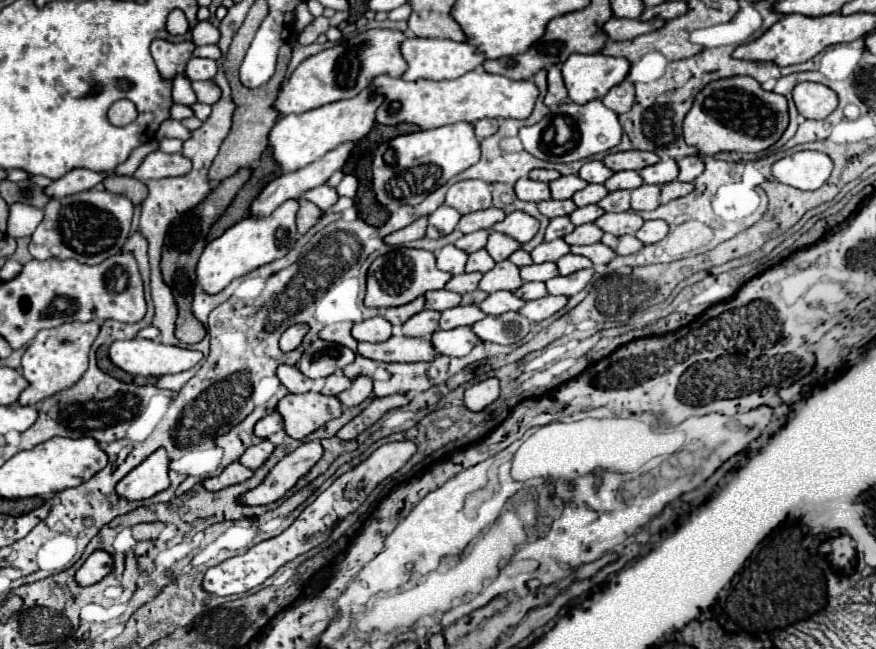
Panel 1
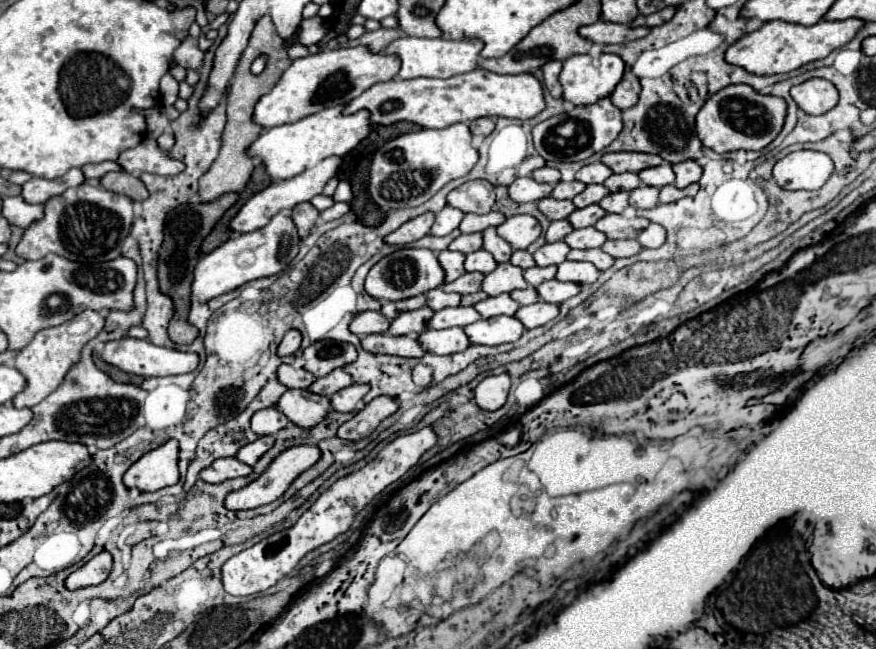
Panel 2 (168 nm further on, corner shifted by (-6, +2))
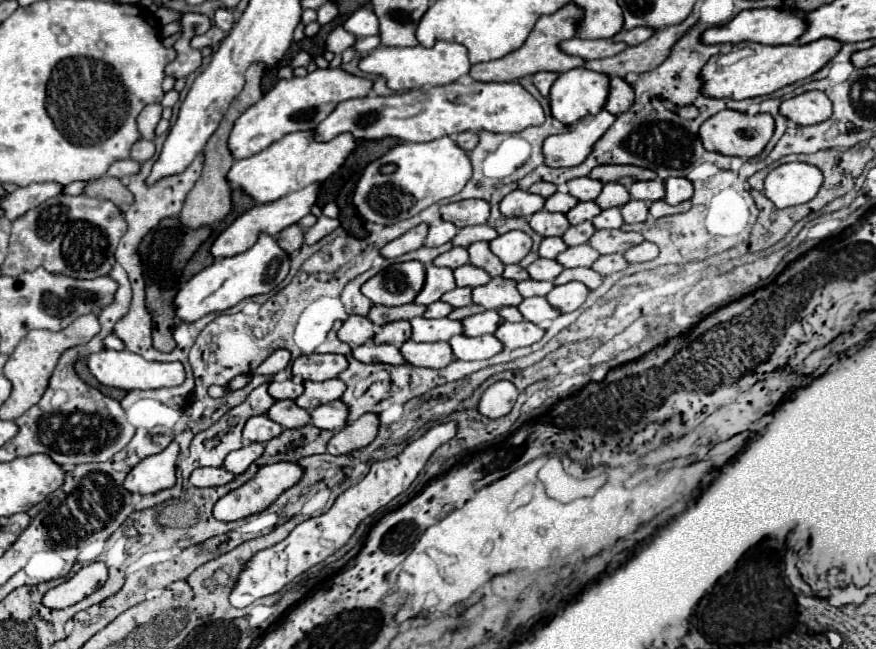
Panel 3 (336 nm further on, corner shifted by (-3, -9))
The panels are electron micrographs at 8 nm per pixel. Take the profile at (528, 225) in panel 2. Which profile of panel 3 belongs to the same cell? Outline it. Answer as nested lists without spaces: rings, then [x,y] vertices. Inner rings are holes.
[[[511,230],[491,240],[489,246],[503,264],[519,264],[531,250],[531,238],[521,230]]]

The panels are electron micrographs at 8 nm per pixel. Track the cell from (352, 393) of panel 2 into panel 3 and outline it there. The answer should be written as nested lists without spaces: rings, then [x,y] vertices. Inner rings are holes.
[[[333,400],[333,402],[323,404],[311,412],[313,424],[317,428],[333,430],[333,432],[339,432],[347,426],[347,416],[349,416],[349,408],[345,406],[343,400]]]

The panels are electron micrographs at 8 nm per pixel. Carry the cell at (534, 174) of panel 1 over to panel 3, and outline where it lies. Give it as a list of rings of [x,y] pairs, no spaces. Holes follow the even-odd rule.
[[[537,182],[537,184],[533,184],[533,186],[529,188],[529,192],[539,194],[539,196],[543,196],[543,198],[549,198],[551,194],[557,192],[557,186],[551,184],[551,182]]]

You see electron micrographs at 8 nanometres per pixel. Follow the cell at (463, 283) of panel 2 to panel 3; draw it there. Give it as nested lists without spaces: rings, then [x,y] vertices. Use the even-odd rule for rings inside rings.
[[[455,288],[455,290],[449,290],[441,296],[441,302],[447,302],[451,304],[453,308],[461,308],[461,306],[469,306],[471,304],[471,288]]]

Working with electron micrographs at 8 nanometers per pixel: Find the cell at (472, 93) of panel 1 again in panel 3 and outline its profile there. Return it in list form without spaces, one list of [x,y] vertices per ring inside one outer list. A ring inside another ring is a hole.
[[[453,82],[427,90],[409,90],[391,96],[365,96],[341,102],[317,128],[317,140],[331,140],[337,134],[351,132],[355,138],[381,140],[395,136],[402,142],[424,143],[453,136],[465,130],[515,134],[545,120],[541,104],[519,82],[473,82],[469,86]]]

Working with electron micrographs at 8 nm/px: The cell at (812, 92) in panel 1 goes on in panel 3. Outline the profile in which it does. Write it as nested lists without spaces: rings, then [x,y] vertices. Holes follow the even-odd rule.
[[[803,92],[799,96],[787,98],[781,102],[781,114],[793,120],[799,126],[809,126],[809,124],[819,124],[831,116],[831,100],[819,92]]]

